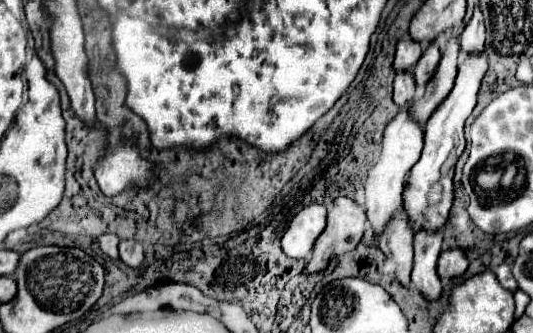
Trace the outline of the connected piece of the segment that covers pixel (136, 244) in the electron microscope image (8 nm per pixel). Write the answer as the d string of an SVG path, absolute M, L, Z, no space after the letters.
M122 239L118 245L120 261L124 261L128 267L140 267L144 261L144 245L140 241Z

